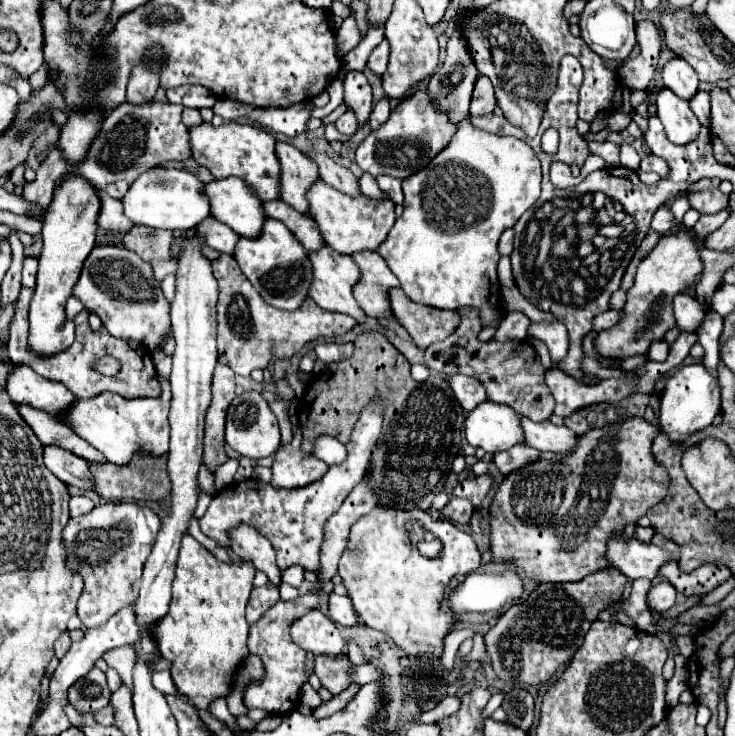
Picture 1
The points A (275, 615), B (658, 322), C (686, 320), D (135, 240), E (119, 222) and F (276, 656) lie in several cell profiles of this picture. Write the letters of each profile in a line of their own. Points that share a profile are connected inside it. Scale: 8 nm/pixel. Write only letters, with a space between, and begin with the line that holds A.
A F
B
C
D
E

